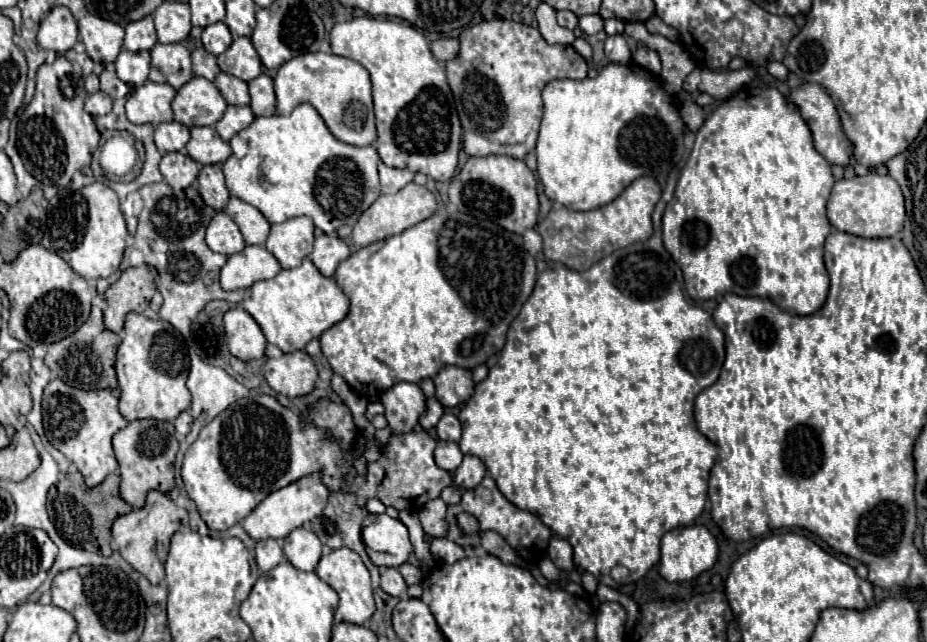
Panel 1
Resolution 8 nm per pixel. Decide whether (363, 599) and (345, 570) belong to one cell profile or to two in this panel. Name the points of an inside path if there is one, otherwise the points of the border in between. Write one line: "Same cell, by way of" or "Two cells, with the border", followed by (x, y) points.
Same cell, by way of (365, 596)

